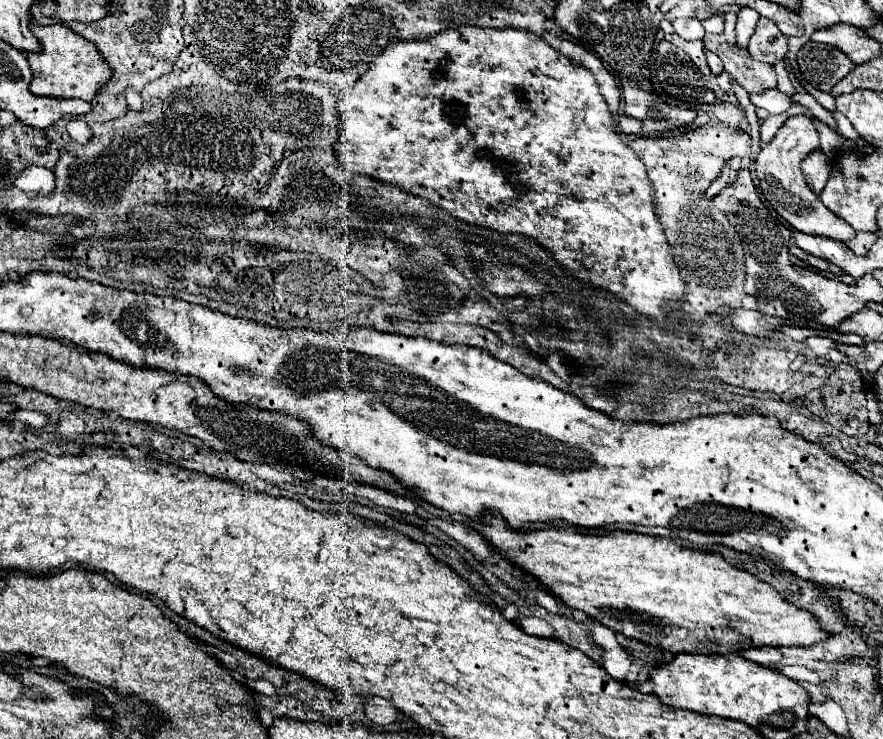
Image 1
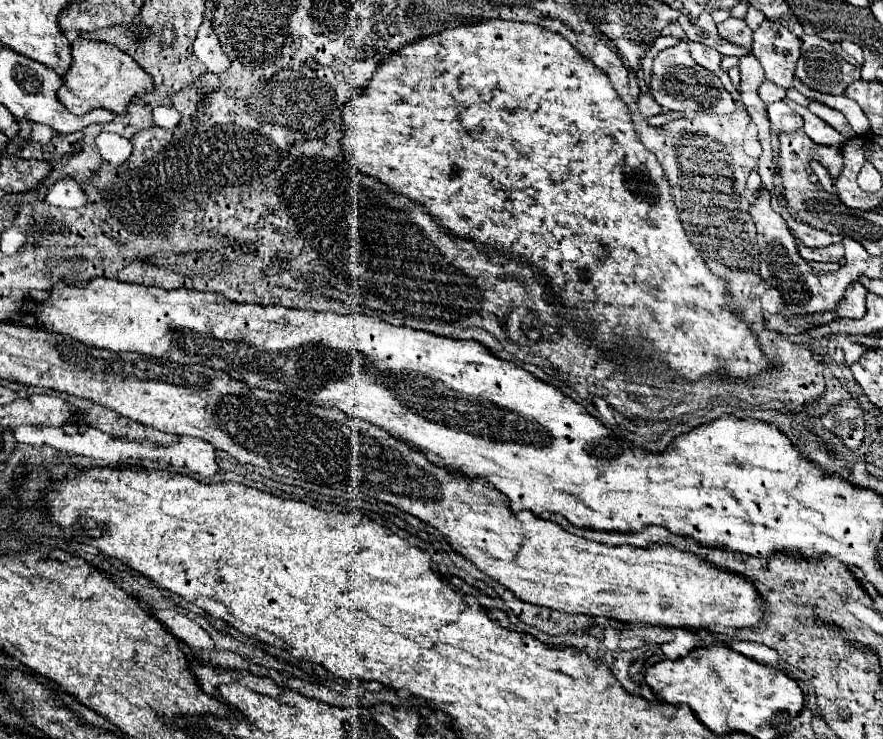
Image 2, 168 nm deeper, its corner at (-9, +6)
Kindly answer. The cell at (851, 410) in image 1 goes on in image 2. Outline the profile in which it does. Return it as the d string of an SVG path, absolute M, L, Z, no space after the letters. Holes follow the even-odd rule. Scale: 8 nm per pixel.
M856 399L842 401L832 413L822 417L826 431L836 435L850 451L858 451L864 437L864 411Z

